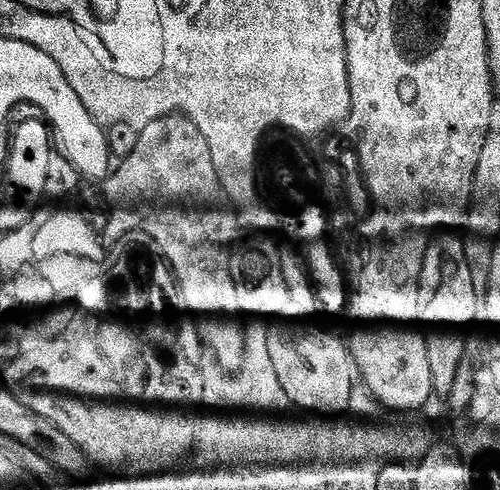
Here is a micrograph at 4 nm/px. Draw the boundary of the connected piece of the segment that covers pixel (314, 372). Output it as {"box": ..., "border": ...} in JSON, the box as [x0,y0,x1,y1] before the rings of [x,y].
{"box":[268,319,356,418],"border":[[[279,319],[274,322],[279,324],[269,325],[268,354],[272,354],[272,366],[276,370],[276,378],[280,378],[280,386],[284,386],[284,394],[288,394],[291,405],[295,409],[306,414],[317,414],[322,418],[337,417],[347,411],[349,398],[356,387],[356,369],[354,359],[350,357],[347,341],[341,335],[318,328],[317,325],[305,319],[297,319]]]}

